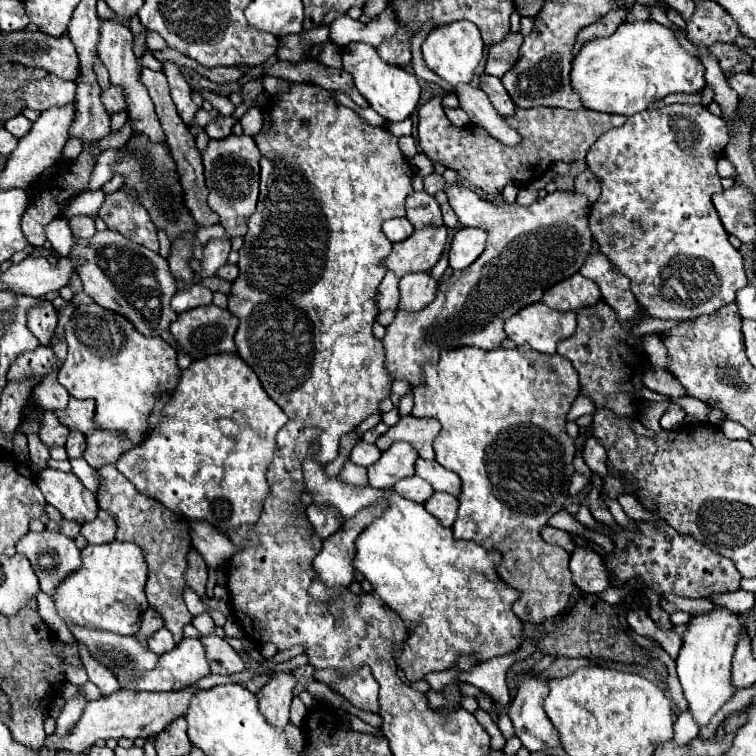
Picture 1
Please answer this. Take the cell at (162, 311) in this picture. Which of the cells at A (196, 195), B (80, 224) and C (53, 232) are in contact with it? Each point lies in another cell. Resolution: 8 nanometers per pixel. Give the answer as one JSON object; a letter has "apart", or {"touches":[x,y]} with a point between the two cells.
{"A":"apart","B":{"touches":[85,238]},"C":{"touches":[72,246]}}

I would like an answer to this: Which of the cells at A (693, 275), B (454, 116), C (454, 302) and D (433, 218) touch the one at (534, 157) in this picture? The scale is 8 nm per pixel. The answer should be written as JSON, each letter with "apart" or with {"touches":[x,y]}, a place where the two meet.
{"A":{"touches":[603,134]},"B":{"touches":[451,122]},"C":{"touches":[466,184]},"D":"apart"}

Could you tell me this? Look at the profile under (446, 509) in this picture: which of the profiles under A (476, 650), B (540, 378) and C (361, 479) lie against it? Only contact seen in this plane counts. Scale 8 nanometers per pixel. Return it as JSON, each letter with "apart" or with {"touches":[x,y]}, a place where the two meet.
{"A":{"touches":[435,517]},"B":{"touches":[457,512]},"C":"apart"}

